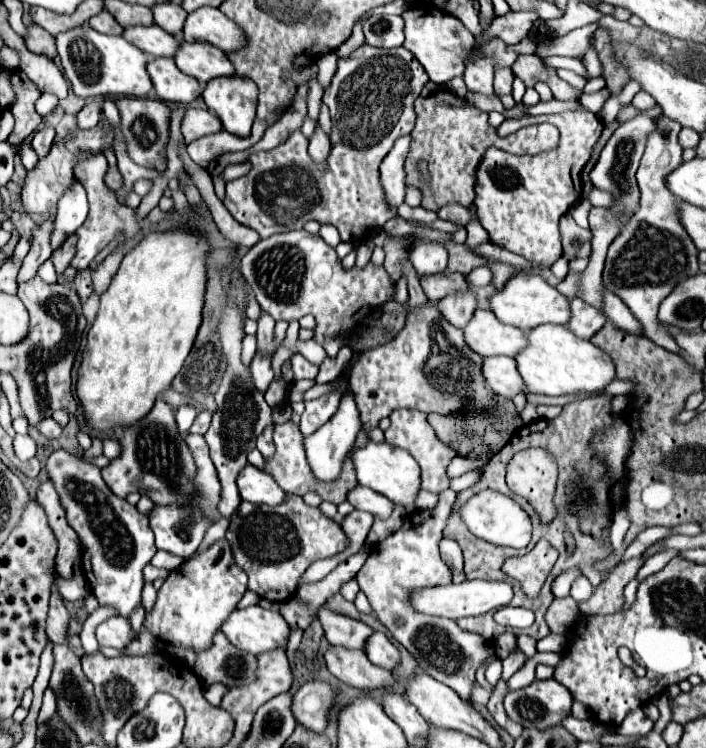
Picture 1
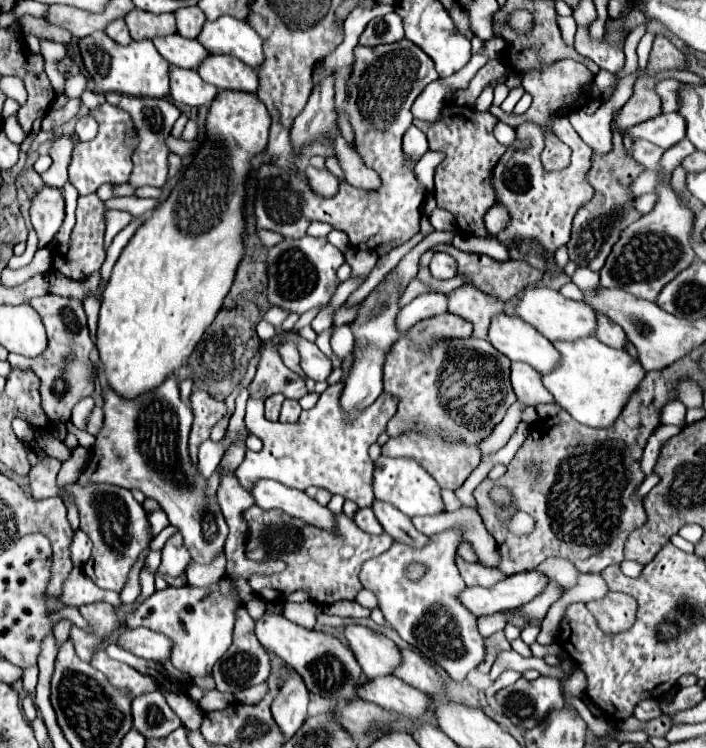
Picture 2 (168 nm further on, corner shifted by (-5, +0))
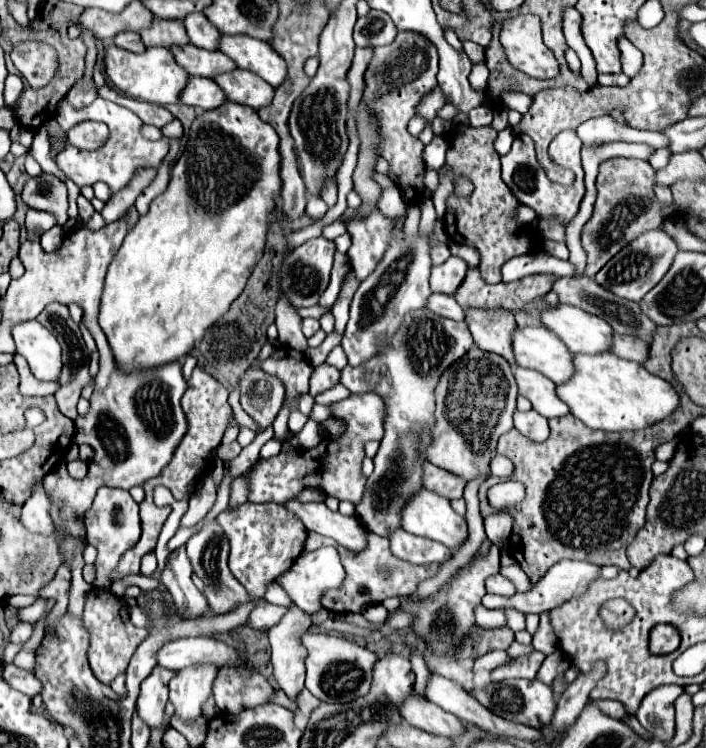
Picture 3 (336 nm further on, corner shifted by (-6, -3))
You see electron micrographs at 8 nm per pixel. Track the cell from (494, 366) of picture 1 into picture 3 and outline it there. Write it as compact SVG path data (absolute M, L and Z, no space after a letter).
M515 369L515 381L519 385L519 393L525 395L533 409L539 411L543 417L565 417L569 415L569 407L557 397L555 383L533 369Z

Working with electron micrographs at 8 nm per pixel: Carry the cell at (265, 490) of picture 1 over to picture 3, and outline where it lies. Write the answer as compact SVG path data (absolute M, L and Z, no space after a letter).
M289 499L285 507L295 513L309 531L331 537L339 545L355 553L365 549L367 529L359 523L355 515L345 517L339 511L331 511L325 503L299 503L295 499Z

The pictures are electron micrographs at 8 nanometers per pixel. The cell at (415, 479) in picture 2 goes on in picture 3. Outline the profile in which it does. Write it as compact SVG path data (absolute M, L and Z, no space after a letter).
M421 489L401 515L405 531L439 541L449 549L461 547L469 537L465 517L457 515L445 497L429 489Z

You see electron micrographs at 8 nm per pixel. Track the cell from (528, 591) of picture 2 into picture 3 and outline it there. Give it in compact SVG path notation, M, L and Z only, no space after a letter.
M563 559L559 563L555 563L547 575L537 583L533 585L533 589L529 593L517 593L513 595L511 599L507 597L499 597L499 595L485 595L483 597L483 605L487 609L503 609L503 607L515 607L519 609L521 613L545 613L545 611L551 611L553 607L559 607L561 603L577 597L577 595L583 595L587 589L589 589L589 583L593 583L593 579L599 579L599 571L601 567L595 565L595 563L585 563L585 561L569 561L569 559Z

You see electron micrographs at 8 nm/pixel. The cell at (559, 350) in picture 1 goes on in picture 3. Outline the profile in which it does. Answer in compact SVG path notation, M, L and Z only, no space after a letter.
M611 351L601 355L575 355L575 375L557 387L557 395L569 405L571 415L591 429L601 431L639 431L663 421L679 407L677 389L649 373L635 361L625 361Z

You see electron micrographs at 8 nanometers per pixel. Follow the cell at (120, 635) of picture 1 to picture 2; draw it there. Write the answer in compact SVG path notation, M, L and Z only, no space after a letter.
M124 628L118 634L116 644L140 658L162 662L170 656L172 642L160 632L152 632L148 628Z

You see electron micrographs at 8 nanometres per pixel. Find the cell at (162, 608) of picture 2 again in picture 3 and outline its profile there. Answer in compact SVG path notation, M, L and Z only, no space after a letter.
M211 665L205 667L187 667L177 671L169 681L169 701L175 707L175 715L189 723L203 715L203 703L211 695L213 679L217 669Z

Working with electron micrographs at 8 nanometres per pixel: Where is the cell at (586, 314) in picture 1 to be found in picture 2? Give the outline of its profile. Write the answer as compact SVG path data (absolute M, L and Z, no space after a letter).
M596 312L596 332L594 332L594 338L598 338L604 344L608 344L610 348L624 348L626 334L624 334L624 330L616 322L608 320L608 316L604 316L602 312Z

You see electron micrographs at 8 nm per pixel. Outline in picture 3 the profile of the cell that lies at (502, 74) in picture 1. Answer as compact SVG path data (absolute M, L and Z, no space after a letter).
M479 63L479 65L475 65L475 67L471 69L471 73L469 73L469 83L471 83L471 87L473 87L475 91L483 91L485 85L487 85L487 77L489 77L489 71L487 71L485 63Z

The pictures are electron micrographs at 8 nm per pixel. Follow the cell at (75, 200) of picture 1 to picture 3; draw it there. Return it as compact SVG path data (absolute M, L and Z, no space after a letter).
M97 97L91 105L85 105L81 109L75 109L69 105L67 99L61 99L61 103L57 103L57 111L55 111L55 119L63 130L68 130L85 119L91 121L103 121L109 129L111 135L107 139L107 143L103 147L99 147L97 151L79 151L75 147L67 147L63 153L57 155L57 165L67 173L67 177L71 181L75 181L79 187L83 185L93 185L95 181L105 181L111 189L111 193L117 193L119 189L127 187L129 181L135 177L137 169L157 169L165 157L165 153L169 151L169 141L167 139L159 139L159 141L149 141L141 135L139 131L139 117L135 113L131 113L129 109L109 103L101 97Z

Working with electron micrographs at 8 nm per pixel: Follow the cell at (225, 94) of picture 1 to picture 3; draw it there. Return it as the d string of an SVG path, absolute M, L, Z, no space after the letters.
M223 103L217 109L205 111L201 117L197 117L191 127L189 127L189 139L183 145L181 157L177 157L173 169L171 169L171 181L167 185L167 191L161 193L157 199L153 199L149 211L139 217L135 227L125 235L123 245L119 247L115 259L111 261L105 277L105 287L103 287L103 297L101 297L101 313L99 313L99 325L105 331L109 345L113 347L113 355L119 363L121 369L131 371L131 369L141 369L141 367L159 367L163 363L169 363L173 359L185 357L195 343L203 337L203 333L229 309L229 305L239 297L243 291L253 267L257 265L259 257L263 255L265 249L265 239L267 239L267 225L269 225L269 215L275 209L275 197L281 191L281 155L279 155L279 139L273 127L265 121L259 119L257 111L249 107L241 107L237 103Z

